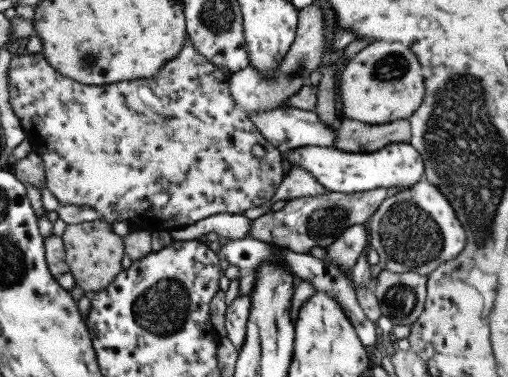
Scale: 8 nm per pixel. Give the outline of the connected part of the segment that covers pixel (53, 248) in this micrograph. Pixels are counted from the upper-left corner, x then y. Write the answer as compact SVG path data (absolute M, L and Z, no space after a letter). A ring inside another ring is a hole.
M51 233L49 237L44 239L44 242L46 250L45 258L53 278L63 288L71 292L73 287L75 287L75 280L65 260L66 254L62 237Z

